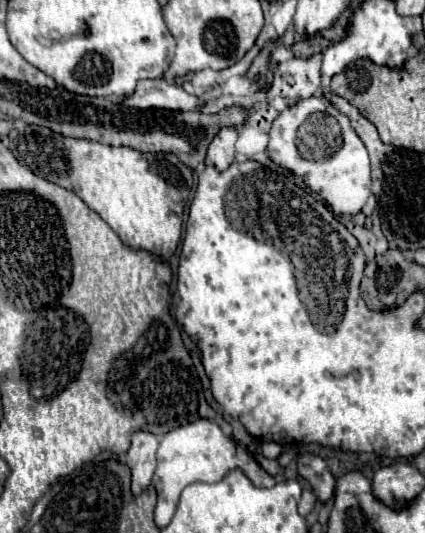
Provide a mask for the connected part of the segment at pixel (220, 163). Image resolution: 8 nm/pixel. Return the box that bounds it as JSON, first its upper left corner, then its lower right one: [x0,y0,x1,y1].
[208,127,236,171]

